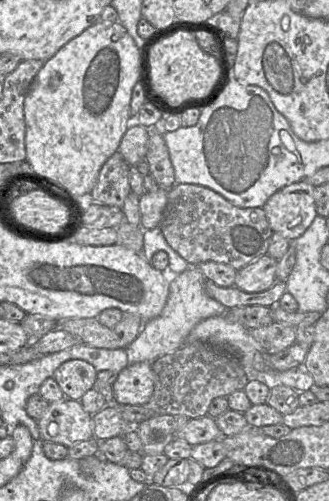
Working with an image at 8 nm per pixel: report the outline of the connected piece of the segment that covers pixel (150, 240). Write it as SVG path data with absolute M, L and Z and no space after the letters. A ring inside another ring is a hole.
M160 227L144 230L142 255L151 263L152 257L158 251L164 251L168 255L168 267L179 275L169 284L169 295L163 311L157 317L147 321L137 338L125 348L129 364L153 362L180 349L187 343L187 337L199 322L212 316L227 313L227 308L224 305L206 293L206 278L202 272L197 267L191 267L187 261L170 247Z

